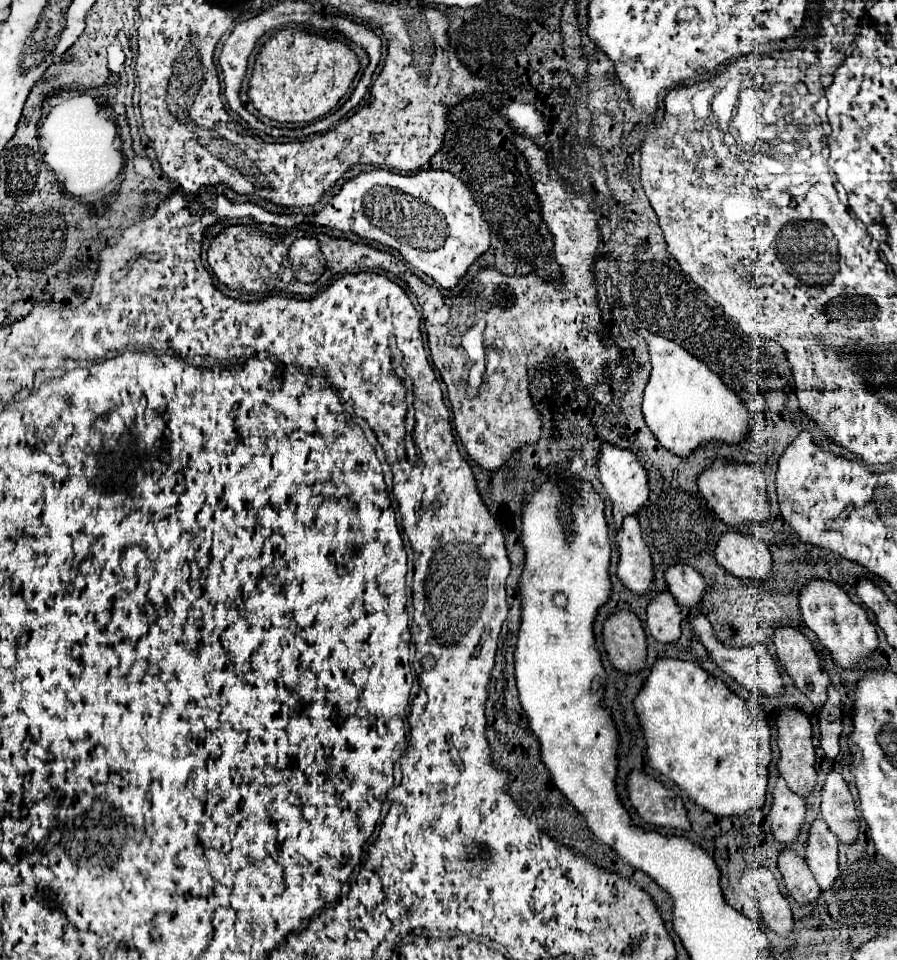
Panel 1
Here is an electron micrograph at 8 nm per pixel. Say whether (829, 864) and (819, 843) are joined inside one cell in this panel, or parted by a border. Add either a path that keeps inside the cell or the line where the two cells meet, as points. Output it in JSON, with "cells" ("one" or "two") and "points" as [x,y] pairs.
{"cells":"one","points":[[818,855]]}

